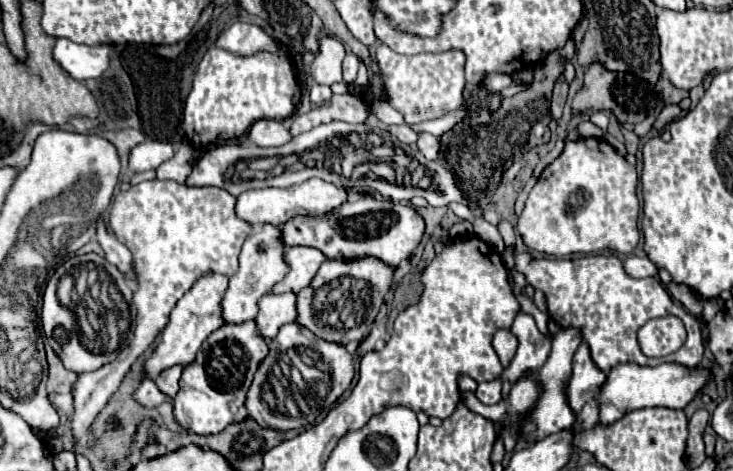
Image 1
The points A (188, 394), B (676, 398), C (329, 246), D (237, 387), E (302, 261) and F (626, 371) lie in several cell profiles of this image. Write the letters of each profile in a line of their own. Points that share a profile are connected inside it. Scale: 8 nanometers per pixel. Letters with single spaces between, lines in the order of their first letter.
A D
B F
C
E

